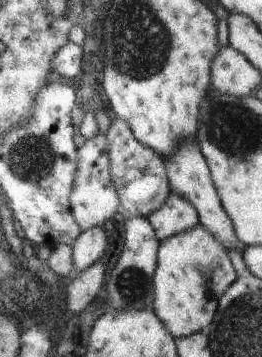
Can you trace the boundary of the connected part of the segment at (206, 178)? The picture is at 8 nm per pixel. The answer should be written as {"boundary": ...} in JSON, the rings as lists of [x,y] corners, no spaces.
{"boundary":[[[195,140],[183,142],[177,147],[177,153],[175,153],[175,155],[166,157],[163,160],[171,191],[177,193],[179,197],[183,197],[185,201],[189,201],[189,203],[195,207],[200,224],[203,225],[217,241],[221,241],[221,245],[223,245],[227,251],[237,249],[237,251],[243,253],[245,245],[239,241],[233,227],[233,222],[221,205],[221,200],[211,179],[209,166],[199,149],[199,144]]]}

